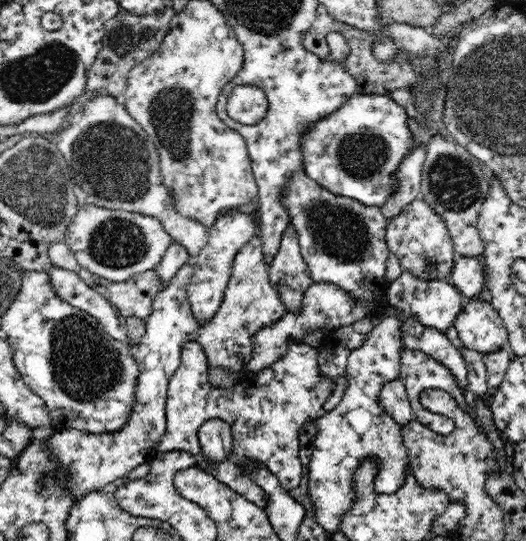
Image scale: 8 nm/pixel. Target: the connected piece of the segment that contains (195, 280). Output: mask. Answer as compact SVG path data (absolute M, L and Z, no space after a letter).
M231 210L231 213L225 213L223 217L216 217L215 223L208 227L208 243L192 259L194 270L187 287L189 306L195 320L200 325L207 323L209 319L213 319L215 313L219 311L235 255L241 251L241 247L244 247L251 239L254 239L256 223L257 220L254 215L245 215L245 213Z

